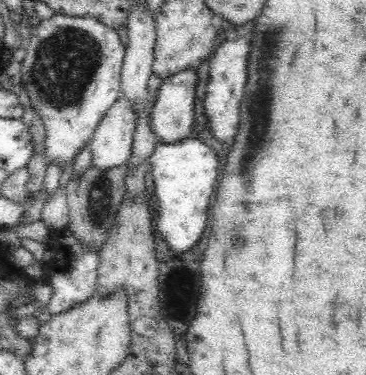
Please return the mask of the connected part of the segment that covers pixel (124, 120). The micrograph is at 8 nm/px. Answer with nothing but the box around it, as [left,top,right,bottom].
[91,100,137,168]

